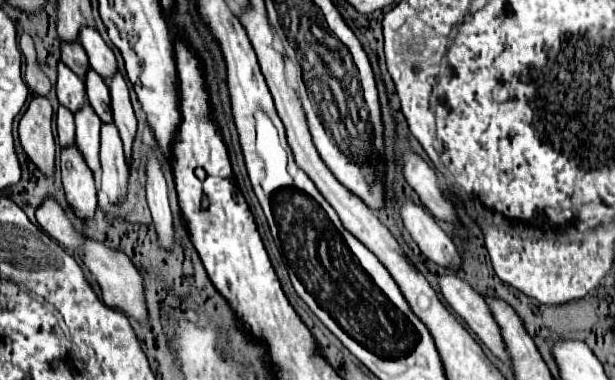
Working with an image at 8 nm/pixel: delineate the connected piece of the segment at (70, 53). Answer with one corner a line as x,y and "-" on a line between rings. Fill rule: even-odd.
61,41
61,61
69,69
73,69
73,73
77,73
81,79
85,77
89,61
87,61
87,53
79,41

